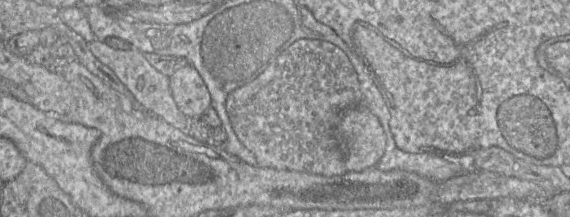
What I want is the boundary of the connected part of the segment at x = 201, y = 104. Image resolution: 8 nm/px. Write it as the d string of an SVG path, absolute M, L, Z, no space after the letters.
M190 64L175 71L169 77L172 97L178 109L188 118L200 118L211 105L210 93Z

